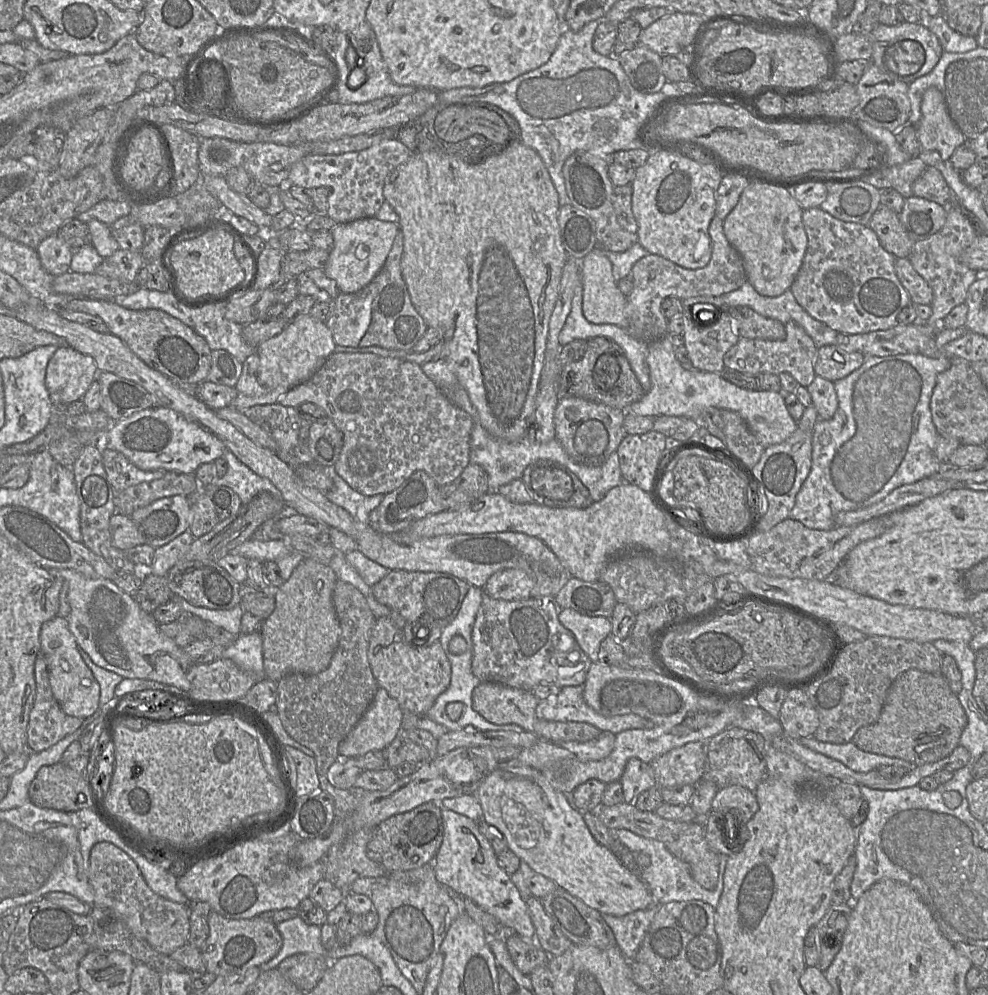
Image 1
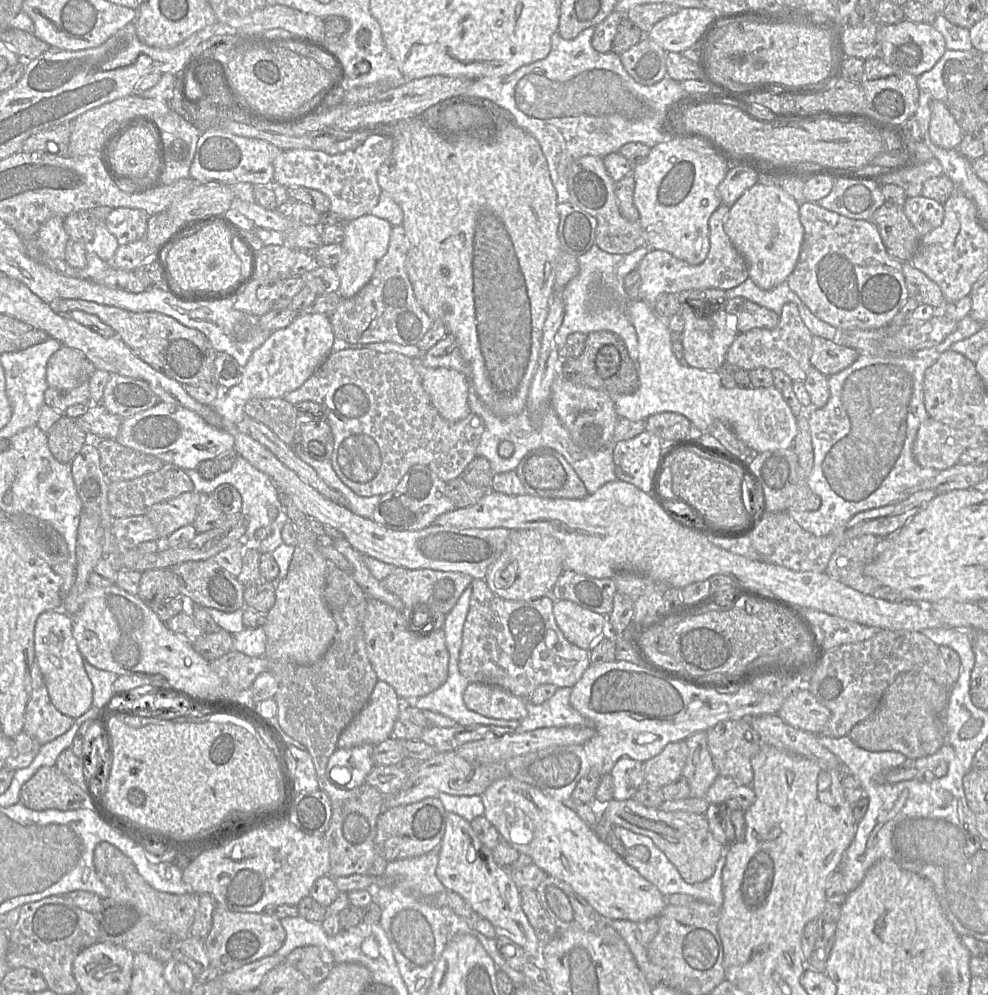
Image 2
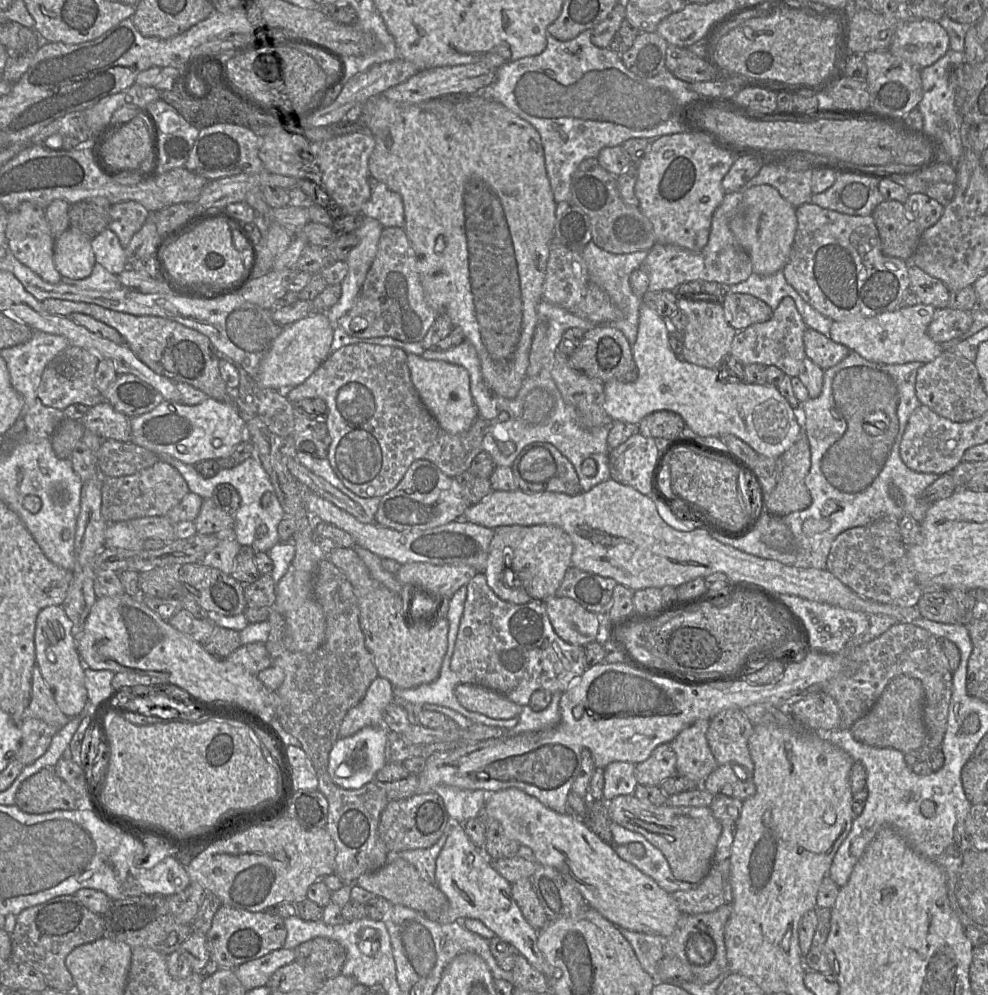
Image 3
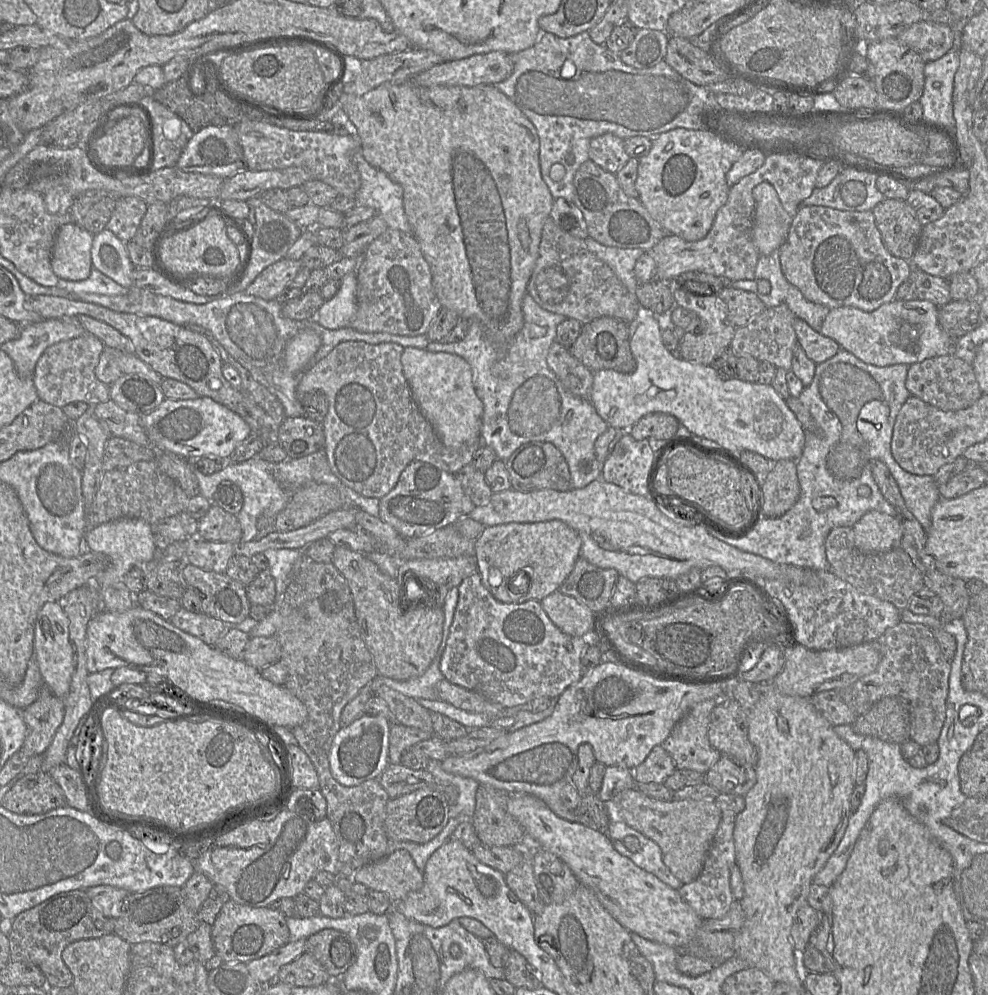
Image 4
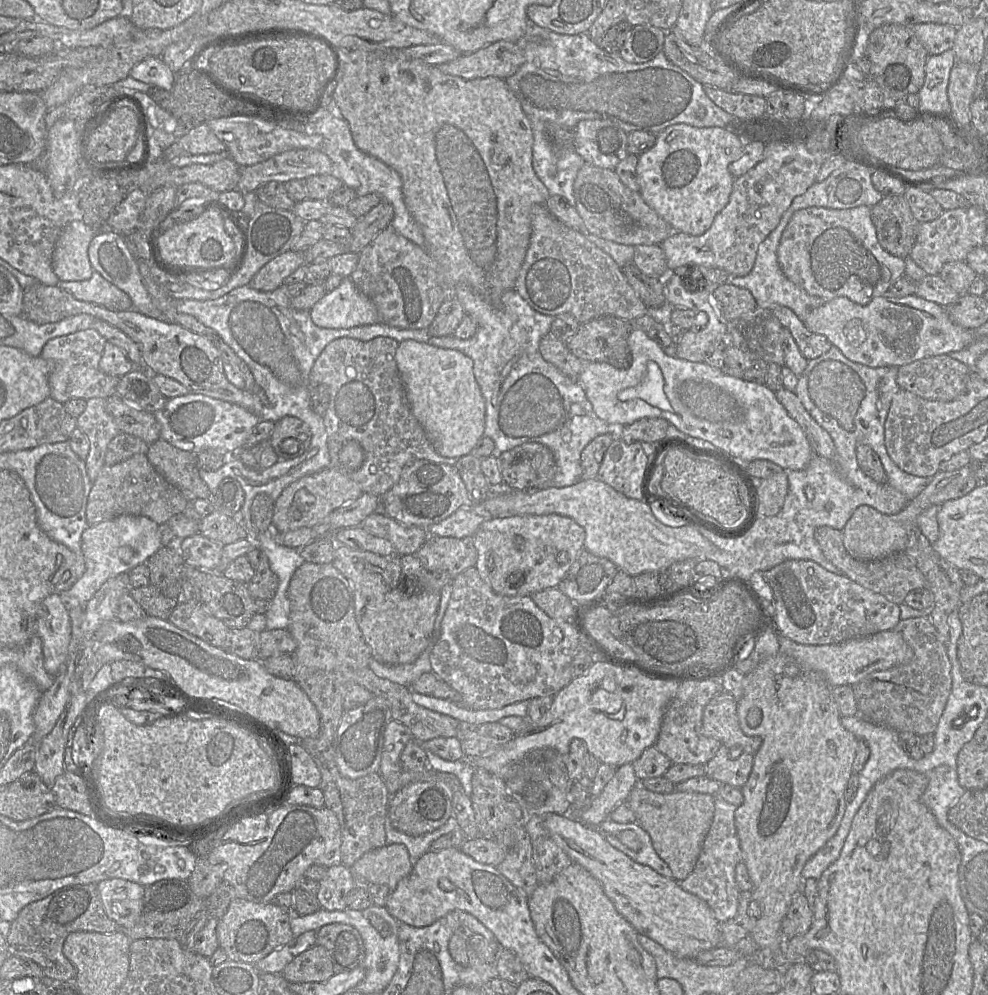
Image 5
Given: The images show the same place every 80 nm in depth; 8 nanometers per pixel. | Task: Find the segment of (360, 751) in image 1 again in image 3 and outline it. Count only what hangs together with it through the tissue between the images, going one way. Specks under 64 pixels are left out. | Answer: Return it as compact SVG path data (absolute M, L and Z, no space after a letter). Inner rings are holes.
M378 676L370 684L361 702L352 707L345 715L338 737L352 736L367 726L383 725L383 711L394 701L393 685L389 680Z

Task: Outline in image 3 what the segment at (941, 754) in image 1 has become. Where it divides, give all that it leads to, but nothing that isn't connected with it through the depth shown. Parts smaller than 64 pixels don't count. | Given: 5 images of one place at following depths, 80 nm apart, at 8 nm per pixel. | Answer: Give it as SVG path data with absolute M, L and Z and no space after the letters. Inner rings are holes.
M907 675L893 678L873 707L850 728L854 738L877 748L894 748L904 754L923 747L927 736L923 721L925 692L921 681Z

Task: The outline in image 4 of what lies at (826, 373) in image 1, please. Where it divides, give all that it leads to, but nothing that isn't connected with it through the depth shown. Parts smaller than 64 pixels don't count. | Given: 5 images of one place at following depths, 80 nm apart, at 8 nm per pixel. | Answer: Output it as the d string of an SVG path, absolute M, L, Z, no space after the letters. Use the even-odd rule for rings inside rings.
M795 317L793 328L799 345L814 363L819 364L832 358L840 349L839 344L813 330L805 321Z

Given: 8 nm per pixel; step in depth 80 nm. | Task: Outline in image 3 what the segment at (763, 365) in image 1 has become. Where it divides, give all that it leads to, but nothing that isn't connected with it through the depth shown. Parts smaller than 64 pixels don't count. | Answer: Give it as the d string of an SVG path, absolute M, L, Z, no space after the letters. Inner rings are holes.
M784 297L773 311L772 317L737 331L730 348L730 355L744 366L762 364L776 366L789 377L798 377L806 358L803 335L807 326L797 311L792 298Z

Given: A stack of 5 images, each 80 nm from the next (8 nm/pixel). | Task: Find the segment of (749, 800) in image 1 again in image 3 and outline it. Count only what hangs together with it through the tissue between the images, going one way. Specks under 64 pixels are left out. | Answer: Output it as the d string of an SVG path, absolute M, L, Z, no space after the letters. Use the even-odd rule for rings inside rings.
M732 764L719 765L703 782L702 787L713 794L723 794L744 800L753 796L756 792L755 783L752 776L746 780L741 780L735 773Z

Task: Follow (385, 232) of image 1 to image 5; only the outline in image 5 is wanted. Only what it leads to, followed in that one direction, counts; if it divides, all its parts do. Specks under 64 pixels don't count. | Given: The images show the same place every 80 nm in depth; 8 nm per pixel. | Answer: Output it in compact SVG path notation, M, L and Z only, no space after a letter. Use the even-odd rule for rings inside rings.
M345 277L340 286L326 293L309 312L313 323L320 328L348 329L379 323L375 305L356 288L350 277Z

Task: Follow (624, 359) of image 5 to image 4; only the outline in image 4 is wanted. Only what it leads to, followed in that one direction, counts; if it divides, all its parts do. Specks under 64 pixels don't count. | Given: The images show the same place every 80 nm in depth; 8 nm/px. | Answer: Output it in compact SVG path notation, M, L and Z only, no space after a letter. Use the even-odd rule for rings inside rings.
M601 317L584 324L580 335L569 350L592 372L611 369L621 373L632 373L636 369L636 361L630 350L629 324L616 318Z

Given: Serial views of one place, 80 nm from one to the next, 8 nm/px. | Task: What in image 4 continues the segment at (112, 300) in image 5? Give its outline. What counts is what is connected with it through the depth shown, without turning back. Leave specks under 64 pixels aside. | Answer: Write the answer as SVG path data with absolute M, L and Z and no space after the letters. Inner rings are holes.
M92 267L90 276L87 279L81 281L59 279L57 287L73 294L93 293L119 296L126 295L129 292L128 288L119 285L94 267Z

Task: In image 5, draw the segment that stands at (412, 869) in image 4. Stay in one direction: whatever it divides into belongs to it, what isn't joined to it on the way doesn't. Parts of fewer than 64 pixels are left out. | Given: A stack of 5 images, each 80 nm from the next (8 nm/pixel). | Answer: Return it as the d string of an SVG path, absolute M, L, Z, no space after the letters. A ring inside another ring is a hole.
M403 844L385 845L365 853L350 868L353 876L361 876L370 883L387 885L393 891L399 881L413 868L410 855Z

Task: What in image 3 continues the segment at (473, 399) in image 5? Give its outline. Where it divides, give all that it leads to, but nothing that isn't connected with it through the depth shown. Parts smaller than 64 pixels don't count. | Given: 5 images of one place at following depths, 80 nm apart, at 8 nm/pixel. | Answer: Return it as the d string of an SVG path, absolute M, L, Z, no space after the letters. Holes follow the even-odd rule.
M407 354L411 381L425 407L442 429L451 434L468 430L478 417L478 410L470 393L470 376L462 366L440 360L426 360Z

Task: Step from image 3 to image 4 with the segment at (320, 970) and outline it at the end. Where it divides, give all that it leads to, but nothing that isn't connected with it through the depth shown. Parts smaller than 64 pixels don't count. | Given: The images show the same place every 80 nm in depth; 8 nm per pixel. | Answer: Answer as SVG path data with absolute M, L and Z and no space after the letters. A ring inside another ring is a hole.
M330 928L308 937L305 952L311 954L332 979L340 979L356 960L356 947L351 938Z

